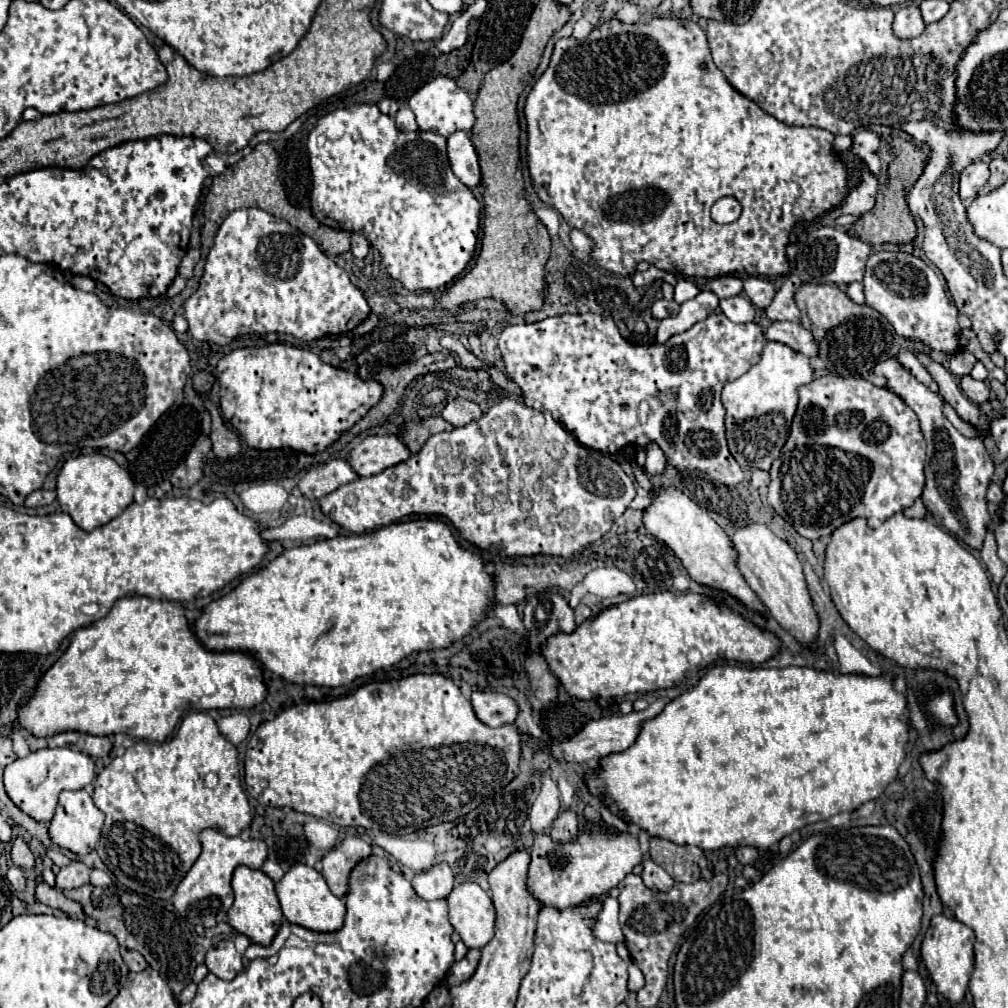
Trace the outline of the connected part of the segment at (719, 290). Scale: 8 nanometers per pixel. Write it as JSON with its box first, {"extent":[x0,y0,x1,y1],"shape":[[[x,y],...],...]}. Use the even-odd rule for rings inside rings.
{"extent":[706,277,742,299],"shape":[[[718,277],[718,279],[710,279],[708,283],[706,283],[706,287],[712,291],[712,293],[716,293],[720,299],[724,299],[724,297],[734,297],[734,295],[738,295],[740,291],[742,291],[742,281],[738,279],[738,277]]]}

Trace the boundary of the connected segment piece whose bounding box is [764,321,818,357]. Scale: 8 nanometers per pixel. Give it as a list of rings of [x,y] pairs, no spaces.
[[[778,321],[778,323],[772,323],[766,331],[764,331],[764,337],[768,341],[780,341],[788,347],[792,347],[794,351],[798,353],[804,353],[808,357],[816,357],[818,353],[818,347],[812,339],[812,335],[798,323],[792,323],[792,321]]]

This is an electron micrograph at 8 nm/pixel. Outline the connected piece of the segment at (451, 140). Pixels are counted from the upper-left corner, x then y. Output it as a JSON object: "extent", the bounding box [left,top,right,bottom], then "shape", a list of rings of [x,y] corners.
{"extent":[448,131,480,187],"shape":[[[456,131],[448,137],[448,159],[454,175],[468,187],[480,185],[480,167],[476,149],[464,131]]]}

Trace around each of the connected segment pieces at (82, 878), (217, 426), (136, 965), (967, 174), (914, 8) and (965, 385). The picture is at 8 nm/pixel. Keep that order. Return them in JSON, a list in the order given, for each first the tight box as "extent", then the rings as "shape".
[{"extent":[56,861,90,891],"shape":[[[70,861],[70,865],[62,867],[60,873],[56,875],[56,887],[68,891],[68,889],[76,889],[88,883],[88,879],[90,879],[88,867],[82,861]]]},{"extent":[210,413,240,457],"shape":[[[216,413],[212,417],[212,431],[210,431],[210,441],[212,441],[212,451],[216,457],[234,457],[240,451],[240,439],[234,431],[224,427],[222,417]]]},{"extent":[124,951,146,971],"shape":[[[128,951],[124,961],[130,967],[130,971],[142,971],[146,967],[146,961],[144,961],[144,957],[138,951]]]},{"extent":[960,161,988,201],"shape":[[[976,161],[972,165],[968,165],[962,175],[960,175],[960,199],[966,201],[966,199],[972,199],[980,193],[980,189],[986,187],[988,183],[988,163],[986,161]]]},{"extent":[894,5,926,39],"shape":[[[908,5],[908,7],[902,7],[902,9],[896,11],[896,17],[894,17],[894,33],[900,39],[918,37],[924,31],[924,27],[926,27],[926,23],[920,17],[920,7],[918,5]]]},{"extent":[960,375,990,405],"shape":[[[966,375],[966,377],[962,377],[960,387],[962,387],[964,395],[966,395],[972,403],[982,405],[982,403],[988,401],[988,393],[990,393],[990,389],[988,389],[988,385],[986,385],[984,381],[976,381],[976,379],[972,379],[970,375]]]}]

